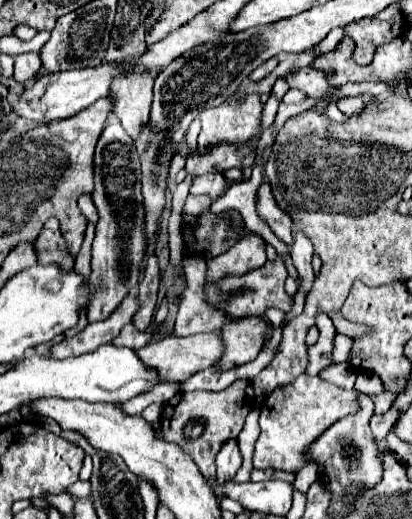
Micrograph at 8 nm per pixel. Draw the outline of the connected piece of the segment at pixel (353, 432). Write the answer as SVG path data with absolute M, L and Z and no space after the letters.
M357 390L355 394L357 394L359 410L355 414L341 418L337 424L333 424L325 434L321 434L321 438L309 450L309 456L317 460L319 464L319 474L329 484L329 490L335 492L335 498L339 498L339 484L343 486L343 498L353 498L361 490L377 484L381 480L379 452L387 450L385 444L379 446L379 442L373 440L371 430L369 430L369 418L373 416L371 396Z

